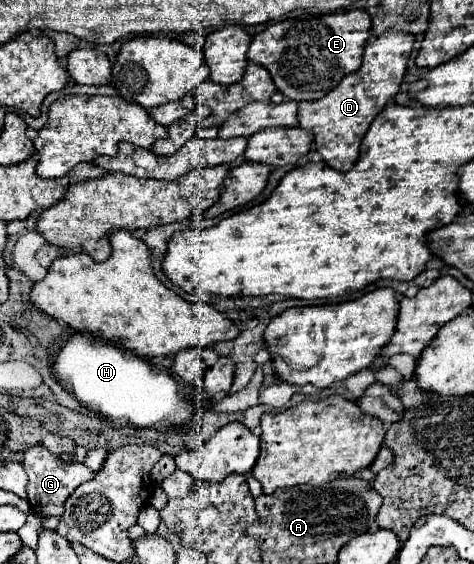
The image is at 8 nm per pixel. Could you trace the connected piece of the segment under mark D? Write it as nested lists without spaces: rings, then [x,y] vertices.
[[[394,29],[384,31],[378,39],[370,41],[364,47],[362,65],[358,71],[346,75],[338,83],[338,87],[334,87],[326,97],[310,103],[298,103],[300,127],[310,129],[314,133],[316,151],[324,157],[324,161],[330,167],[338,171],[348,171],[350,167],[354,167],[360,153],[360,143],[370,123],[400,91],[412,45],[412,33],[402,33]]]

